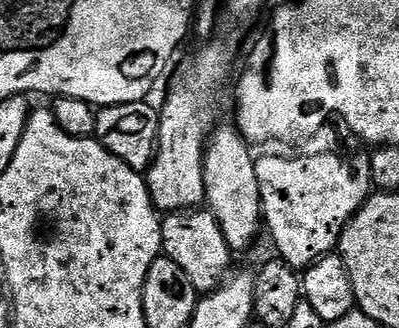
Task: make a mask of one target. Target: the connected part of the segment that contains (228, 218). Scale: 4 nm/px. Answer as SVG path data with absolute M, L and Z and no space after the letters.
M231 126L231 128L216 127L209 137L209 143L206 152L203 154L203 177L205 178L205 194L207 195L205 204L206 207L215 215L217 222L221 226L221 230L225 234L225 242L229 242L232 253L239 254L243 252L255 239L259 236L259 228L261 232L261 225L263 224L263 203L261 202L261 190L257 186L257 170L255 169L256 157L251 156L252 145L244 140L242 134L239 132L238 127Z

